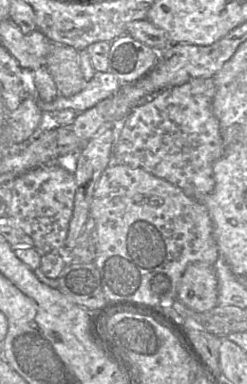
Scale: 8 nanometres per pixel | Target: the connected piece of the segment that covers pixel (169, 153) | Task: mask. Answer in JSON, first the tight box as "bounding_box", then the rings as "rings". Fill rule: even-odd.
{"bounding_box":[111,78,223,201],"rings":[[[196,78],[164,89],[139,103],[123,120],[111,164],[141,168],[179,187],[197,201],[215,186],[213,167],[222,155],[223,140],[213,112],[216,88],[212,78]]]}

